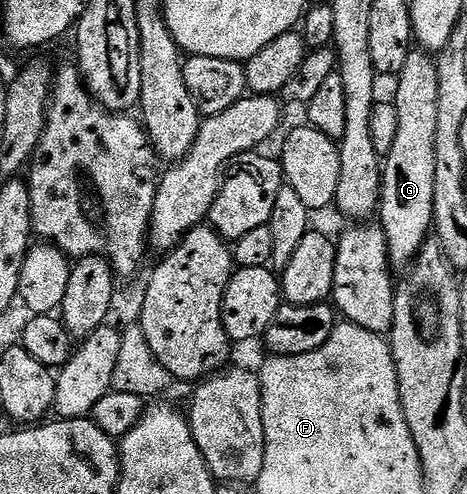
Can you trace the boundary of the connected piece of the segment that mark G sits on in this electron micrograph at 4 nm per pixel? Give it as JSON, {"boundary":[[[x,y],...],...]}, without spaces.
{"boundary":[[[414,51],[400,68],[398,80],[400,82],[396,85],[396,97],[394,96],[398,111],[398,135],[382,165],[378,224],[384,229],[385,239],[388,241],[388,260],[393,266],[404,267],[420,252],[434,229],[434,131],[438,127],[438,71],[433,54]]]}

